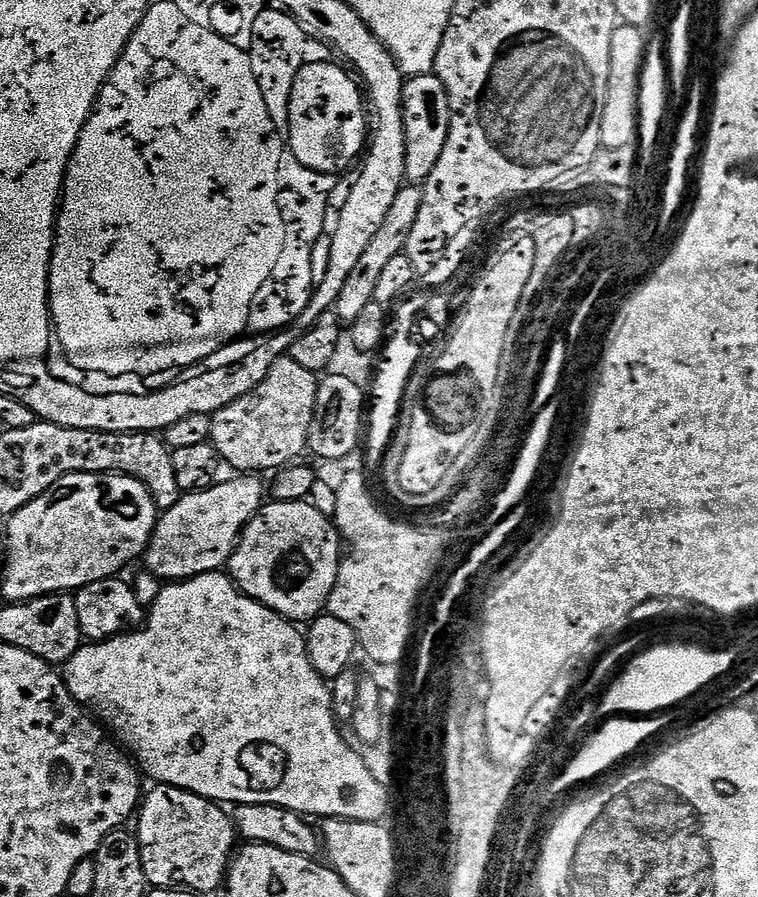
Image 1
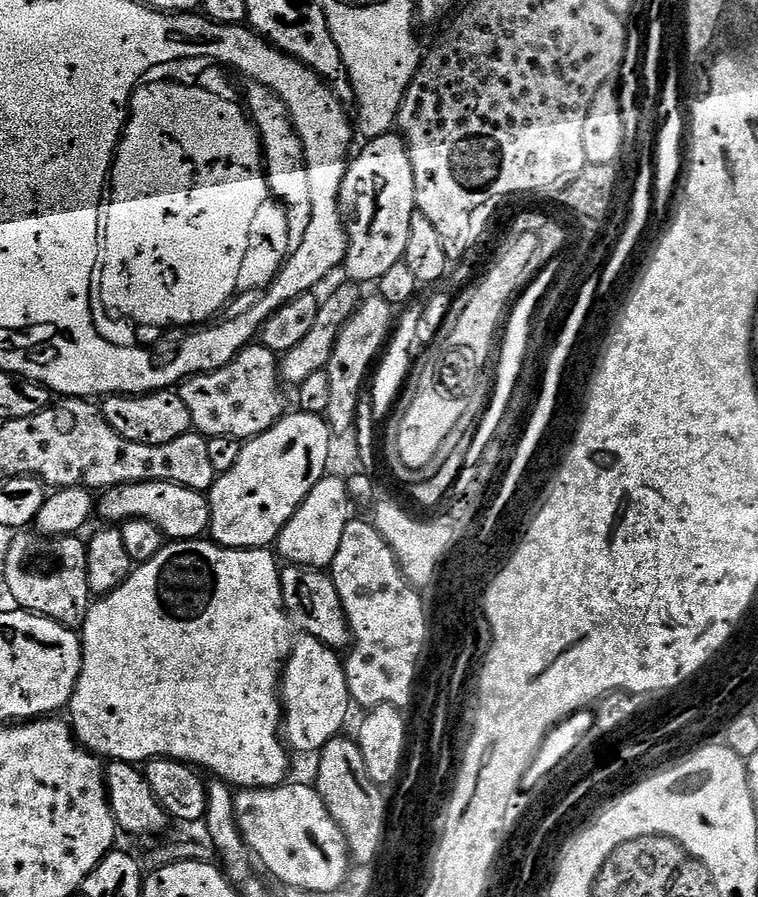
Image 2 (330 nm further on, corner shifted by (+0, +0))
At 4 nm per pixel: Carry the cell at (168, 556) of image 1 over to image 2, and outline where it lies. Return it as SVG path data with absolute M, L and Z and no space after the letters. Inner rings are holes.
M299 410L294 414L281 416L270 430L247 441L238 454L238 462L229 472L219 473L207 493L210 506L208 532L215 543L224 548L266 548L271 549L280 536L280 531L294 518L302 502L314 490L314 486L327 473L327 460L332 452L334 435L328 428L324 416L315 416Z

